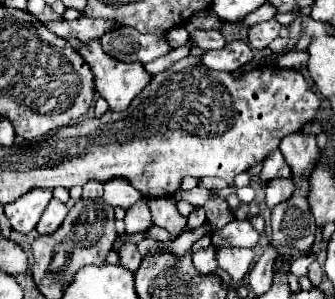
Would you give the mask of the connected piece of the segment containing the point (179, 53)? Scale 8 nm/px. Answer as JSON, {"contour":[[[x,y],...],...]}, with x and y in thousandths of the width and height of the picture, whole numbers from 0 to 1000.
{"contour":[[[564,134],[552,151],[528,161],[528,167],[516,167],[516,174],[504,174],[504,181],[493,181],[493,187],[481,187],[481,194],[469,194],[469,201],[433,214],[427,227],[433,227],[433,241],[445,241],[451,254],[463,254],[463,247],[475,247],[493,221],[504,221],[504,214],[516,214],[522,201],[534,201],[534,194],[564,184],[564,167],[576,154],[585,151]]]}

